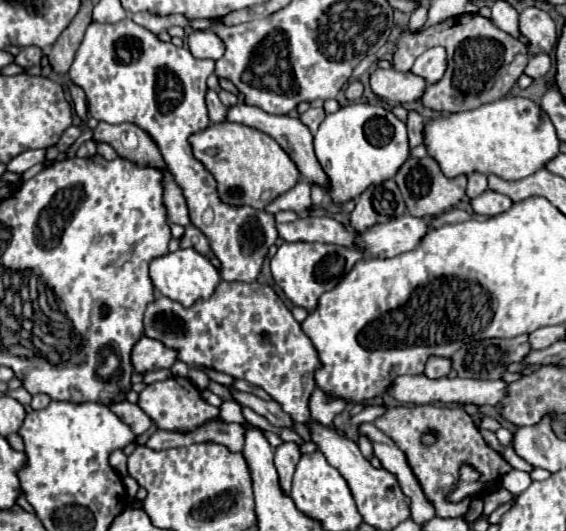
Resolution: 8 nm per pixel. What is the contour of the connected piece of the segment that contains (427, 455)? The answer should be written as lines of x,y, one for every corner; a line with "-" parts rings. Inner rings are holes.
425,404
425,406
395,406
389,408
381,418
377,418
373,422
383,434
387,434
407,456
407,462
411,464
411,470
415,472
415,476
419,476
419,484
423,484
423,492
427,492
427,500
437,500
437,514
449,514
447,510
443,510
443,502
445,500
445,488
439,488
439,484
435,484
435,472
441,474
451,474
455,476
461,462
467,462
471,466
475,466
483,480
495,480
503,474
507,474
511,470
511,466
497,454
493,452
481,432
475,428
471,416
461,408
449,408
449,406
433,406
433,404
-
425,430
435,432
439,438
435,444
431,446
423,446
421,444
421,434

